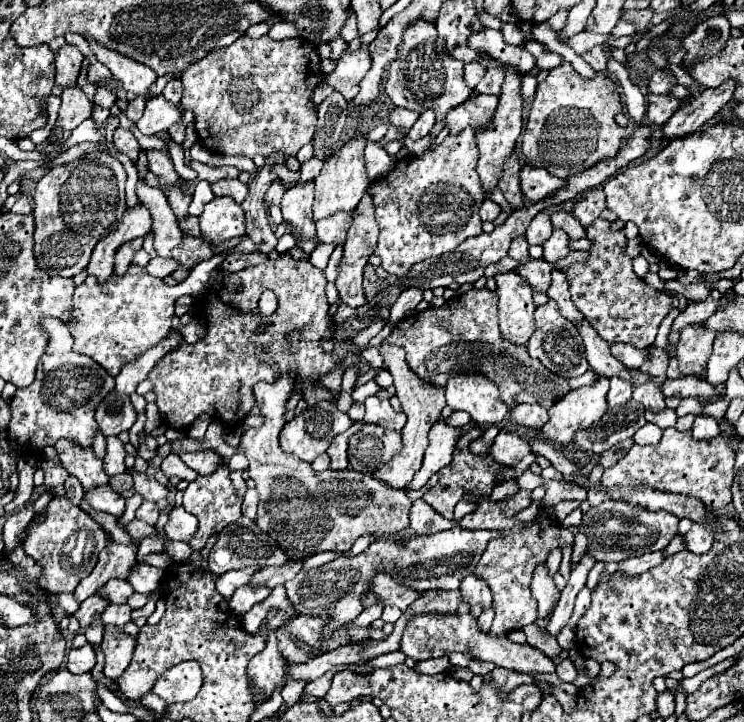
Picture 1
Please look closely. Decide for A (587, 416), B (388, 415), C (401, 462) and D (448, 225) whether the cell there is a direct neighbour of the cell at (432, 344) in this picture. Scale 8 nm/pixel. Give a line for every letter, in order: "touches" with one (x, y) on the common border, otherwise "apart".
A: touches (558, 400)
B: apart
C: touches (410, 368)
D: apart

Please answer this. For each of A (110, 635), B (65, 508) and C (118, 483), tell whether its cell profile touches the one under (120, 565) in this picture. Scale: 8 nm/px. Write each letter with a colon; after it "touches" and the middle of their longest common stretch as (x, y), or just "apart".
A: apart
B: touches (90, 570)
C: apart

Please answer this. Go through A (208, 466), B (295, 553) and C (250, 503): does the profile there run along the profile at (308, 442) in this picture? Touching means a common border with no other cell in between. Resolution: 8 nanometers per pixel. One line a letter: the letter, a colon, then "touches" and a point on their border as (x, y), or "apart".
A: apart
B: touches (288, 452)
C: apart

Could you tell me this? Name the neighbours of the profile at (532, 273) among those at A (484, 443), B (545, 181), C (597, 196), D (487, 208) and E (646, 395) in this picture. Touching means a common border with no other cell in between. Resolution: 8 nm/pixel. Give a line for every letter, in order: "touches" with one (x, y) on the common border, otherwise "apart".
A: apart
B: apart
C: apart
D: apart
E: apart

